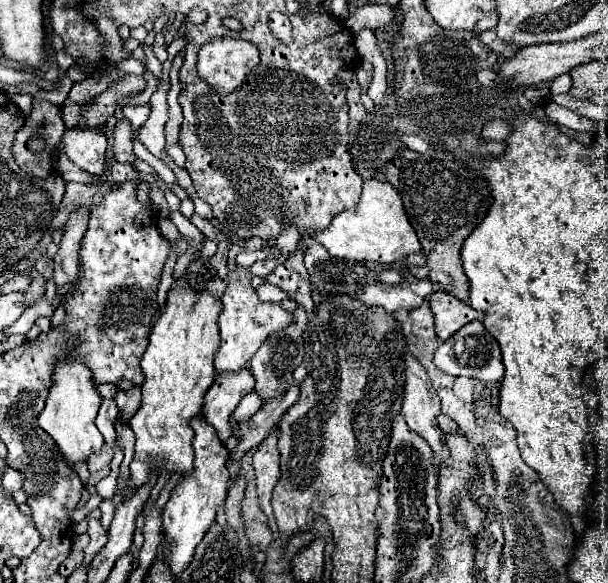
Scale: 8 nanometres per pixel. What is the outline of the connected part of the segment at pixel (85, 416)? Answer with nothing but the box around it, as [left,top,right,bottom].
[38,337,104,465]

